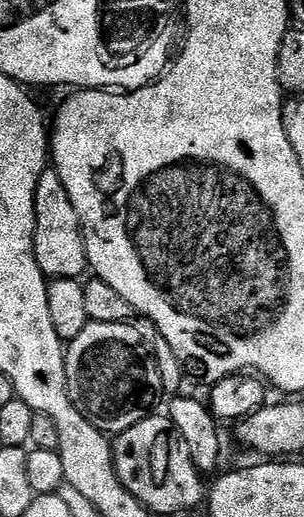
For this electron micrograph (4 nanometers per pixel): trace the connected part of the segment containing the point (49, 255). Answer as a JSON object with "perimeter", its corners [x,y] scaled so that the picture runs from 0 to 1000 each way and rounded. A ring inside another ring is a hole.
{"perimeter":[[[174,325],[141,331],[135,348],[122,348],[122,379],[115,381],[115,493],[141,536],[257,538],[289,528],[286,489],[273,470],[273,443],[253,418],[253,402],[240,402],[240,387],[227,387],[227,371],[214,371],[214,356],[201,356],[201,340]]]}

